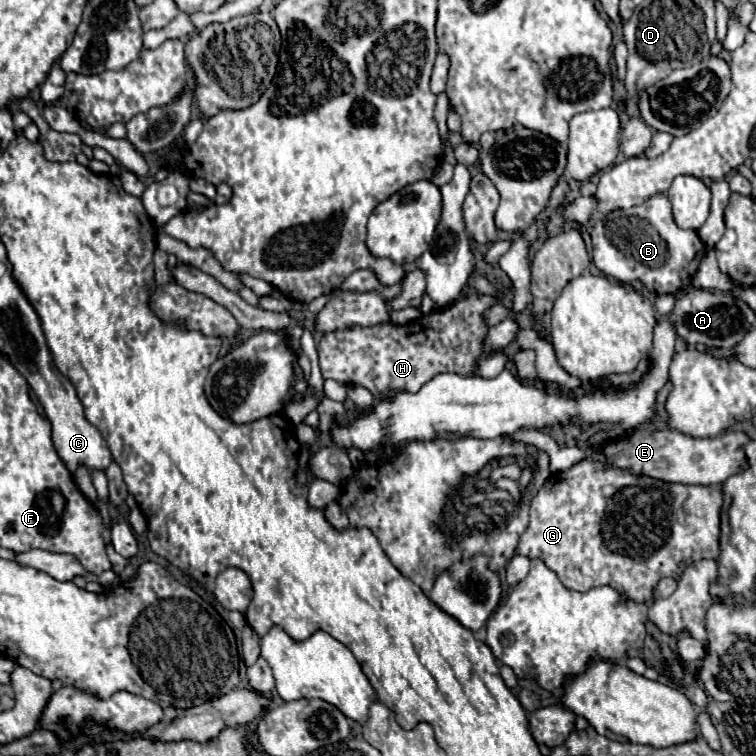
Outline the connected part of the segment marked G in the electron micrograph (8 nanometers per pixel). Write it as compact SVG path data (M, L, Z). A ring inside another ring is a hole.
M584 459L568 471L550 475L544 487L536 493L530 503L530 525L518 543L518 555L542 559L548 569L556 571L564 587L572 591L584 593L592 587L610 585L616 591L626 591L636 603L648 603L658 579L678 579L694 561L718 559L720 507L720 487L664 483L652 477L636 477L630 471L608 469L602 461Z

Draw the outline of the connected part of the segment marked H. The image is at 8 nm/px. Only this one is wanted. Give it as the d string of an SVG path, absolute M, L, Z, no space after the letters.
M468 295L462 301L456 301L454 305L448 305L444 309L438 309L430 315L424 315L422 321L408 325L376 325L376 327L352 327L346 331L334 331L326 333L318 345L318 357L320 357L320 369L324 379L336 379L342 385L364 385L374 397L392 395L396 389L406 389L410 393L416 393L426 381L430 381L434 375L450 371L458 375L474 375L474 365L478 359L488 357L482 353L480 345L486 337L486 323L482 321L482 313L494 305L492 297L486 295Z

